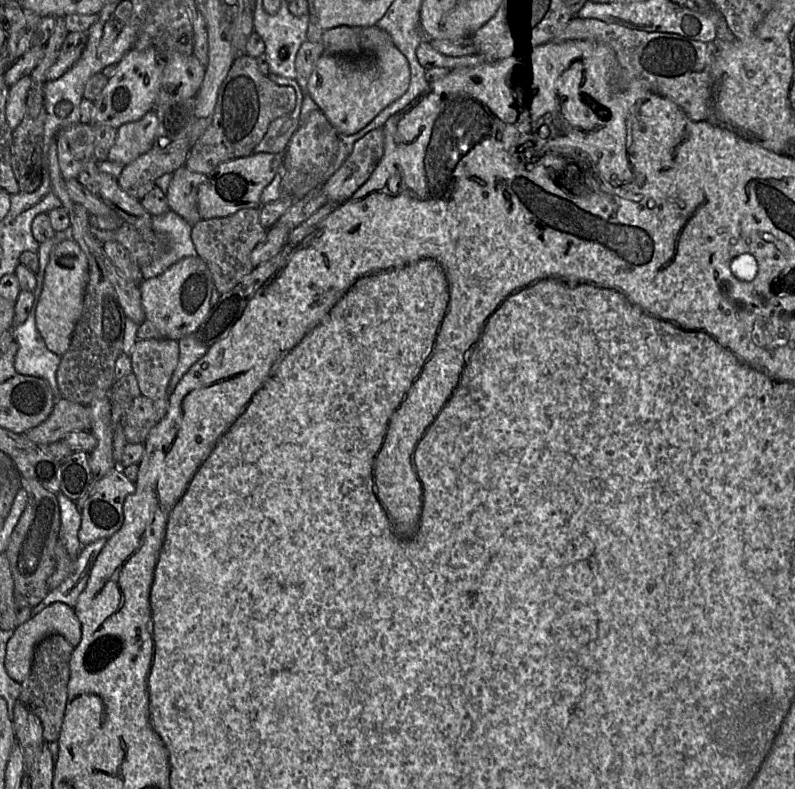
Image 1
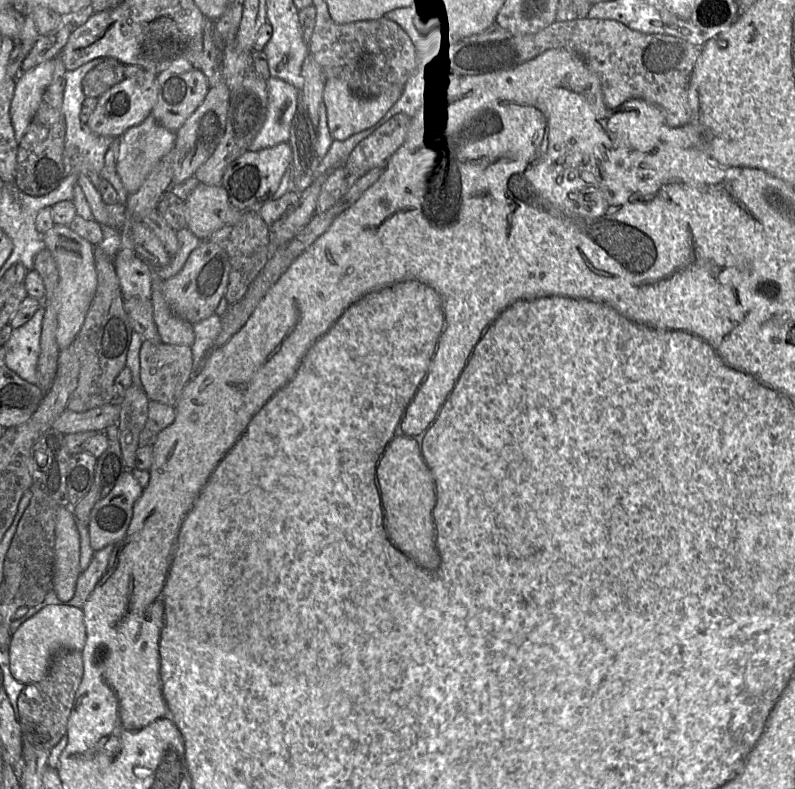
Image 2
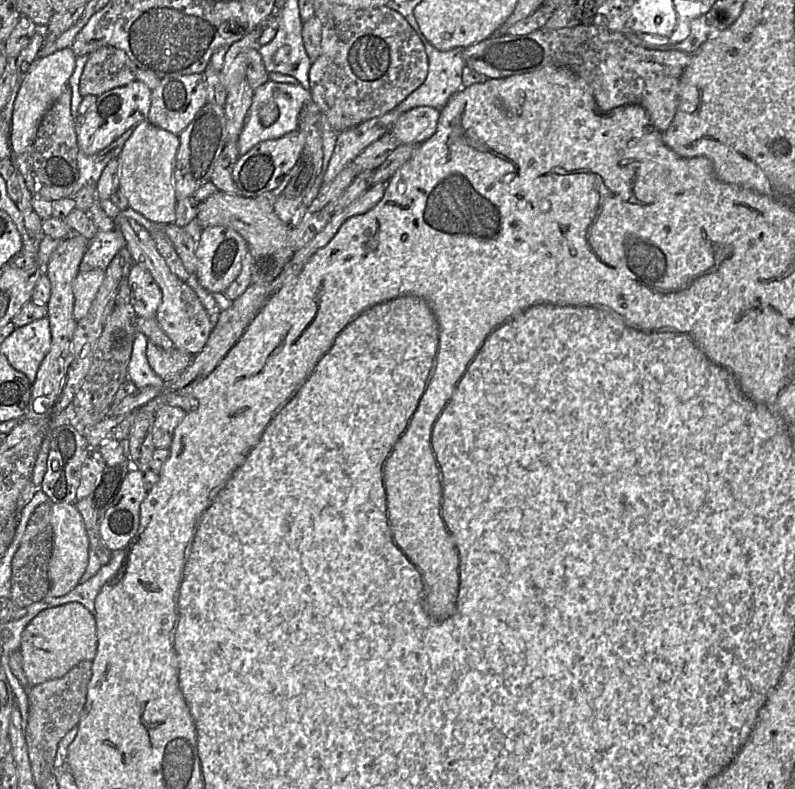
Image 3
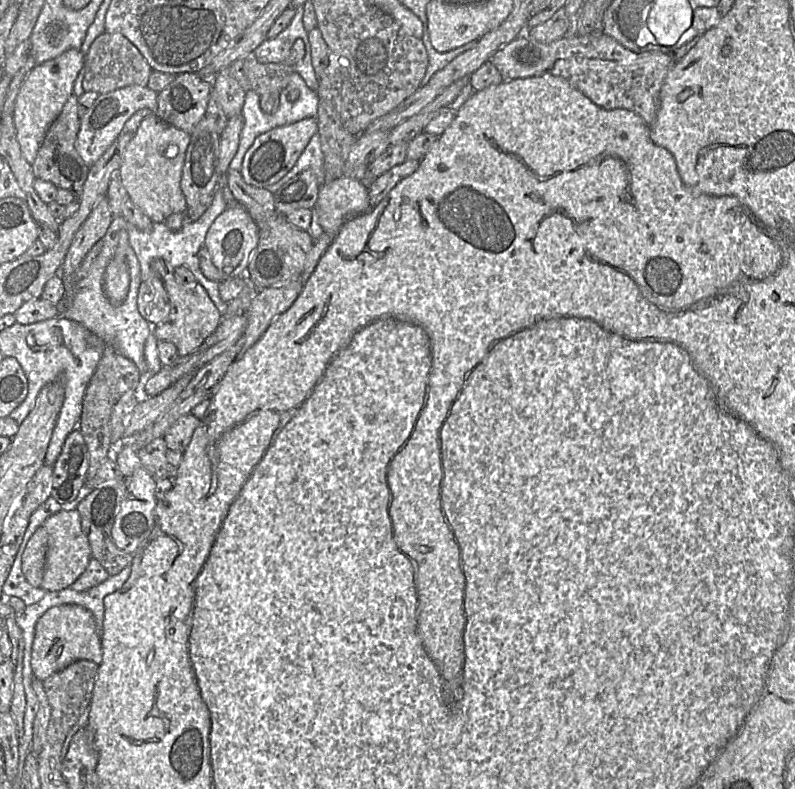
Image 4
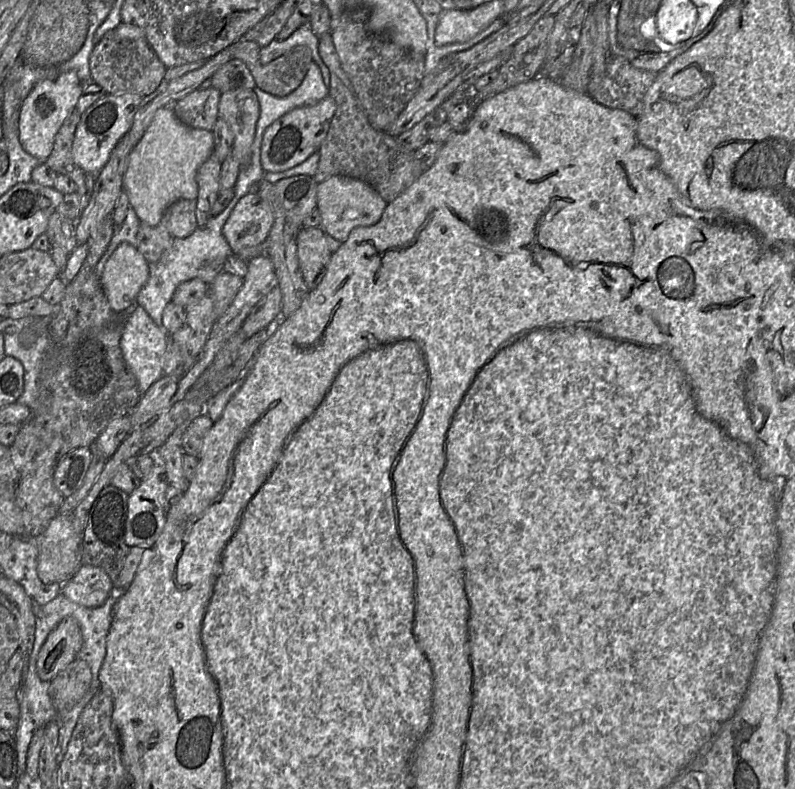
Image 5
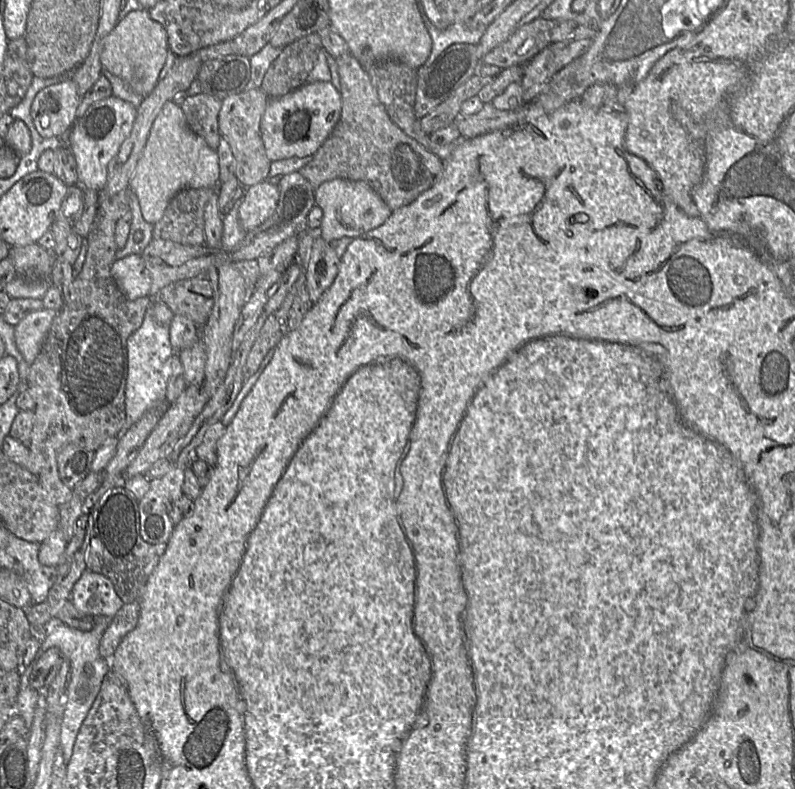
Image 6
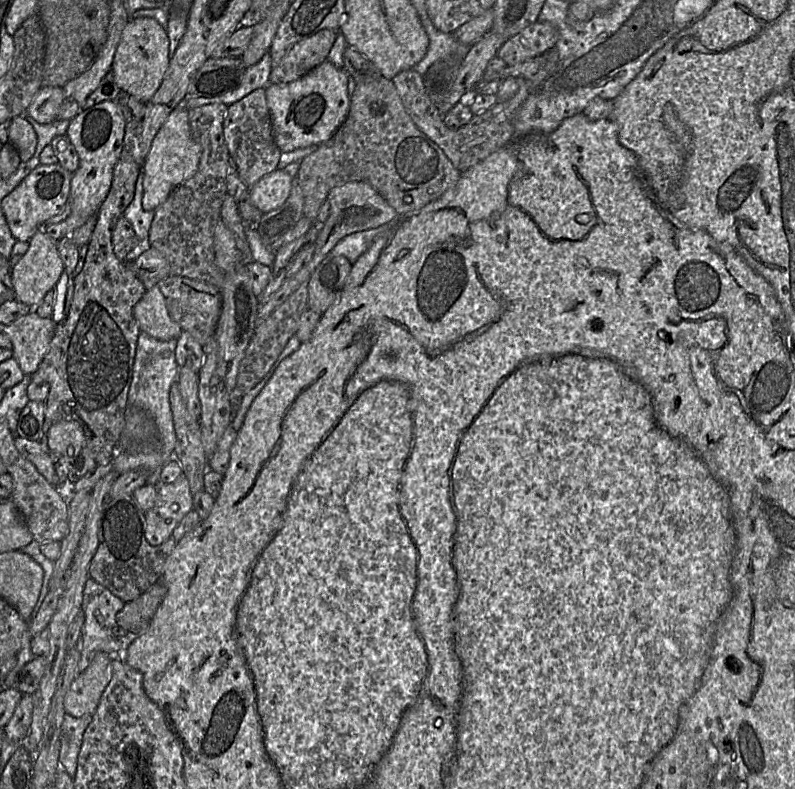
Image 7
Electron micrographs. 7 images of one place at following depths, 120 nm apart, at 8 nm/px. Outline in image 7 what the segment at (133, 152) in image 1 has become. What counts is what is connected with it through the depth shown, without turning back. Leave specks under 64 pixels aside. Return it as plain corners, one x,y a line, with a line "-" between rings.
180,104
171,111
160,127
144,161
143,209
155,211
166,201
173,189
193,177
197,171
200,156
201,146
192,136
188,110

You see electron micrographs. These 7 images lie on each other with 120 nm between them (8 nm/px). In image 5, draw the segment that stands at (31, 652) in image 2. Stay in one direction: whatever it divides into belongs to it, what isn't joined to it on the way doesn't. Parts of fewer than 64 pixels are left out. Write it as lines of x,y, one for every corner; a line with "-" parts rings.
72,617
64,618
48,635
36,662
42,681
51,681
75,659
83,644
80,626

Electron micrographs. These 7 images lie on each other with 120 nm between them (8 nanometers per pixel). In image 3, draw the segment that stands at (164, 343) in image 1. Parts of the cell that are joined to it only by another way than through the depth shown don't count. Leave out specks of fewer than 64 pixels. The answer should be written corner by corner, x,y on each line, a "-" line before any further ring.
148,340
146,356
156,375
168,383
177,379
189,367
195,355
175,347
168,351
160,350

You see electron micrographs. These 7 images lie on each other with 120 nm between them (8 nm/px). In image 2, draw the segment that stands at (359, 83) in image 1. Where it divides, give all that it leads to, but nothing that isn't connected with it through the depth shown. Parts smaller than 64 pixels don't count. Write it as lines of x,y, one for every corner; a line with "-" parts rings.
336,78
325,81
323,101
327,108
329,132
334,140
345,140
378,122
399,99
403,87
393,86
378,96
364,98
351,92
348,86

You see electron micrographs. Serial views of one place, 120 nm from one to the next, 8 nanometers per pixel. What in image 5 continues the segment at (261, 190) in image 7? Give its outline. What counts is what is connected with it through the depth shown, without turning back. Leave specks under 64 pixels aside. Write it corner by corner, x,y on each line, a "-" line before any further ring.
250,191
238,200
222,228
222,233
232,253
236,254
243,248
262,244
273,222
270,206
256,192

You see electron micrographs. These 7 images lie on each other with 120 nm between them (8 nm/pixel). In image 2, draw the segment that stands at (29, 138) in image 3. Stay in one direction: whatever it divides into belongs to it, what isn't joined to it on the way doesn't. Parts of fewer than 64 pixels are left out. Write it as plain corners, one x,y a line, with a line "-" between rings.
55,59
47,60
15,79
9,115
17,143
24,136
41,103
42,96
52,81
54,69

